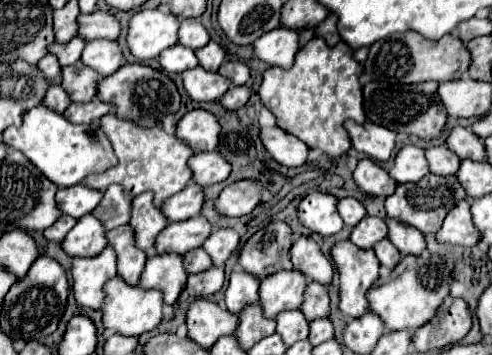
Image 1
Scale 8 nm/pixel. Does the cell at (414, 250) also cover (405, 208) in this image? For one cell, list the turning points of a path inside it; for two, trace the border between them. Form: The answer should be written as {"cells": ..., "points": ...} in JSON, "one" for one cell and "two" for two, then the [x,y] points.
{"cells":"two","points":[[387,219],[399,220],[399,222],[402,222],[403,224],[408,224],[409,226],[417,228],[417,230],[420,230],[425,235]]}

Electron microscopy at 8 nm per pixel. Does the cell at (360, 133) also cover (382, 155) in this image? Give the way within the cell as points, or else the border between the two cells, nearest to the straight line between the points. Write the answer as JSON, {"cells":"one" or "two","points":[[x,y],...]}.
{"cells":"one","points":[[369,147]]}

